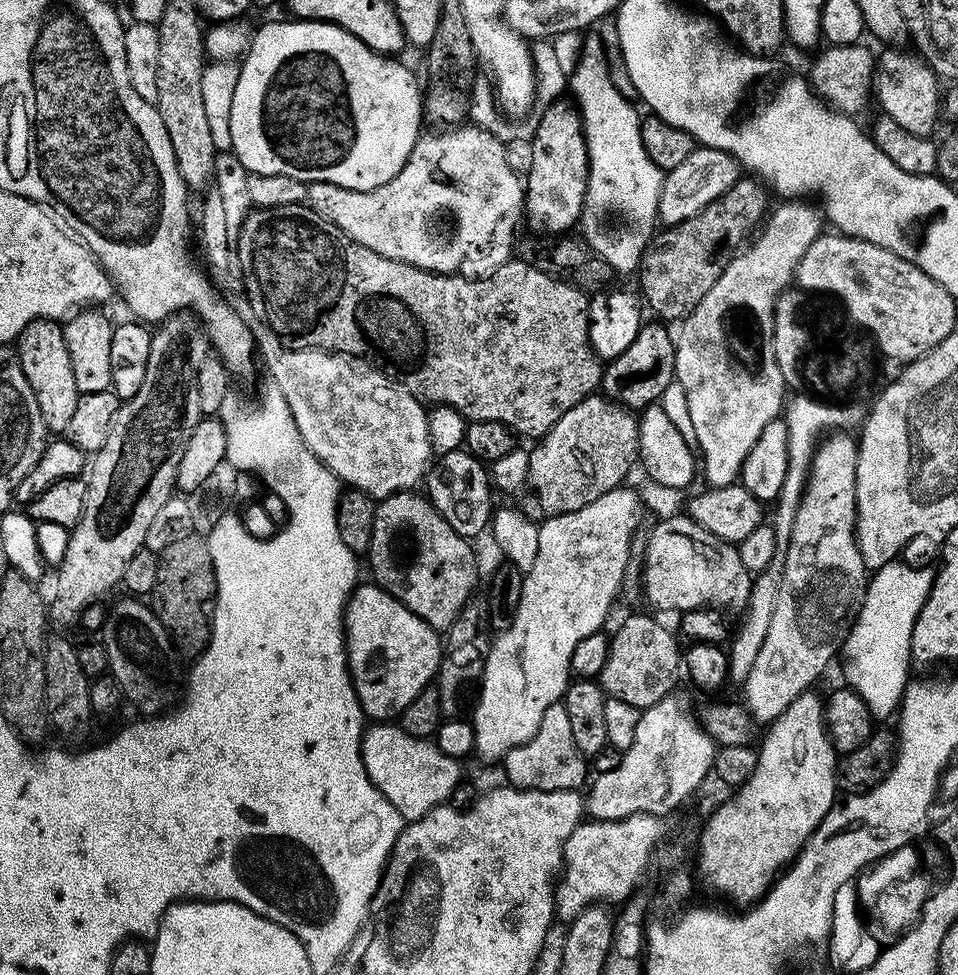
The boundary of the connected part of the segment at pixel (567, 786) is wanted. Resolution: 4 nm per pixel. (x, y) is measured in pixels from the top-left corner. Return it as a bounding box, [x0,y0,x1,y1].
[502,702,590,792]

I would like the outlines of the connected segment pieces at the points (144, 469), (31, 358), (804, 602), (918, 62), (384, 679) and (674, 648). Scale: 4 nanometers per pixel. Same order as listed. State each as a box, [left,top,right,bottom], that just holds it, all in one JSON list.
[[50,314,210,625],[14,320,81,433],[742,430,870,726],[874,46,942,137],[344,582,442,722],[598,616,682,710]]

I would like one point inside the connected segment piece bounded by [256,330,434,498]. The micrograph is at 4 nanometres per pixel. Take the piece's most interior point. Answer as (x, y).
(368, 430)

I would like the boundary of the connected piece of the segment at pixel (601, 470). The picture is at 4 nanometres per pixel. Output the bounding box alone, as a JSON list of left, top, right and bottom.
[520,394,640,522]

